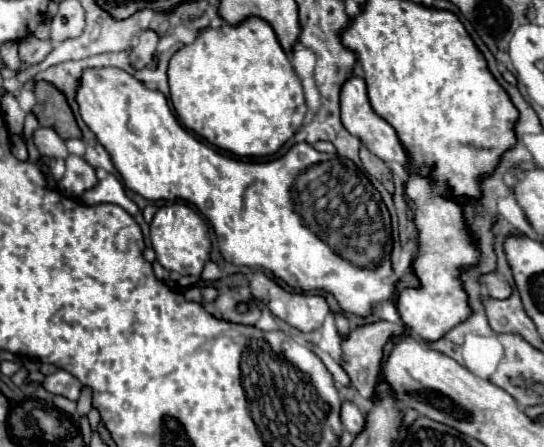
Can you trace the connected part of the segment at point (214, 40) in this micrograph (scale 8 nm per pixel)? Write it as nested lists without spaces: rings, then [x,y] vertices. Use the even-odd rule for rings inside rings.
[[[246,17],[238,25],[222,23],[218,29],[202,29],[192,45],[180,47],[170,59],[168,81],[170,99],[182,123],[218,149],[238,157],[264,157],[276,153],[298,131],[308,111],[300,77],[288,61],[286,51],[280,47],[272,27],[260,17]]]

